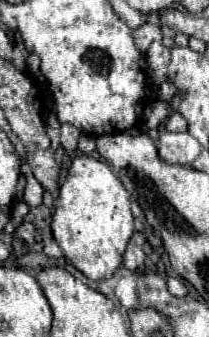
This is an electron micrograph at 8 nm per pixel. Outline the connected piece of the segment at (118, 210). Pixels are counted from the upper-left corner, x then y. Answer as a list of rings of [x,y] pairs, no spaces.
[[[86,154],[76,156],[60,186],[60,196],[54,204],[52,234],[68,262],[72,262],[86,278],[104,280],[114,276],[122,264],[122,254],[134,232],[130,194],[110,170],[108,162],[100,162]]]

